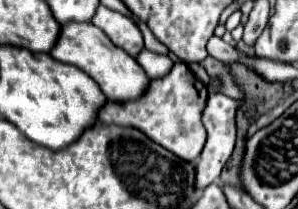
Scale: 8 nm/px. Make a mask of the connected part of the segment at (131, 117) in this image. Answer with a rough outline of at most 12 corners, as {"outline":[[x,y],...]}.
{"outline":[[183,61],[97,119],[141,129],[193,163],[207,87]]}

